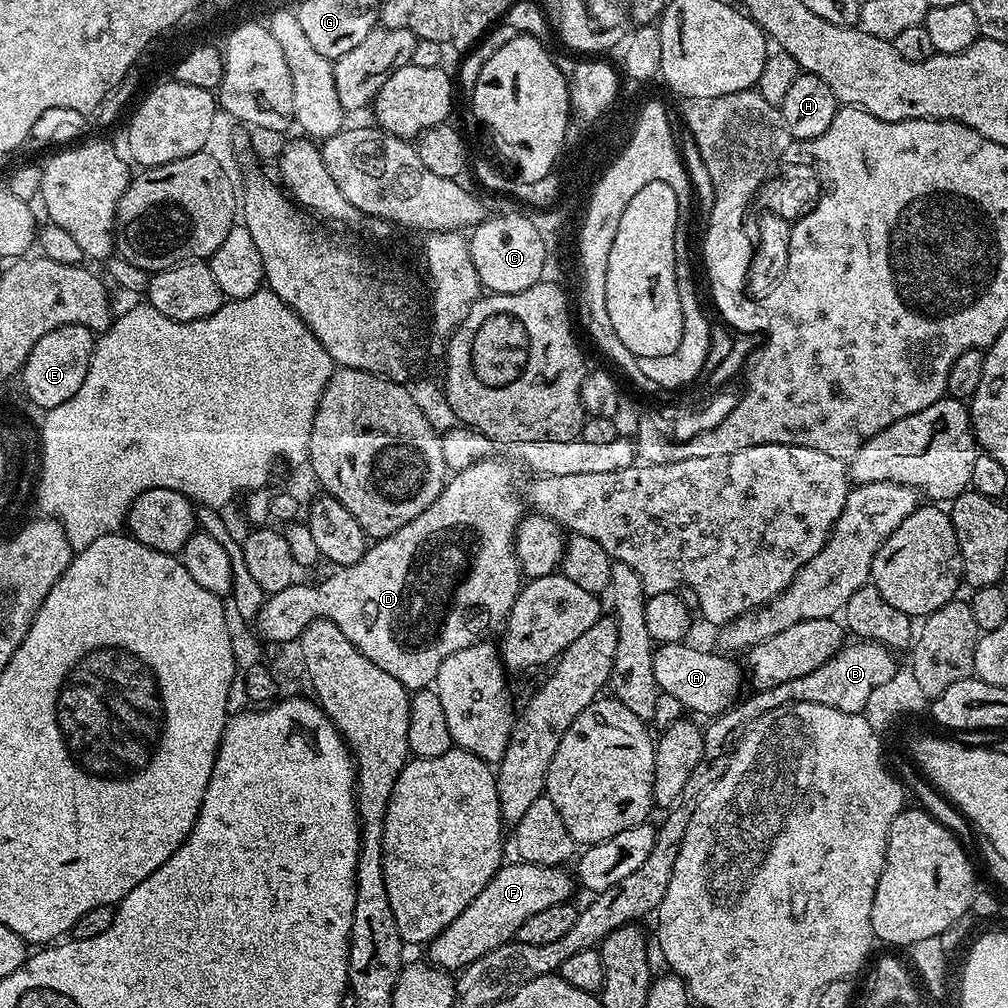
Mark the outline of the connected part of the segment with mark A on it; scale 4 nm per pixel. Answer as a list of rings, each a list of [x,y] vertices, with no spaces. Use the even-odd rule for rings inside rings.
[[[688,642],[659,645],[652,654],[657,689],[665,696],[678,698],[689,713],[697,712],[703,718],[722,715],[741,699],[740,687],[746,684],[746,676],[731,655],[716,652],[691,648]]]

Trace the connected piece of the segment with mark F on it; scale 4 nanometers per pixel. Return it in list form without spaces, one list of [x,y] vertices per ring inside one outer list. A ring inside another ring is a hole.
[[[515,863],[501,866],[490,882],[486,882],[482,894],[478,894],[478,898],[474,898],[474,902],[427,945],[427,959],[436,967],[463,970],[470,962],[482,958],[482,954],[513,939],[526,918],[534,918],[534,914],[542,914],[542,910],[550,910],[550,906],[567,904],[573,899],[574,876],[567,867]]]

